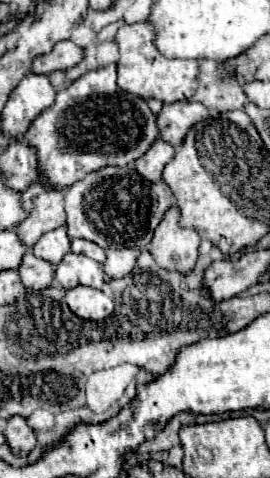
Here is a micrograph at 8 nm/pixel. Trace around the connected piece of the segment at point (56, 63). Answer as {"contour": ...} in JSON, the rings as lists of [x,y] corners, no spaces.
{"contour":[[[58,41],[50,53],[34,59],[32,71],[34,73],[44,73],[44,75],[48,75],[52,71],[58,71],[58,69],[66,71],[66,69],[78,65],[82,59],[84,59],[82,47],[78,47],[72,41]]]}

